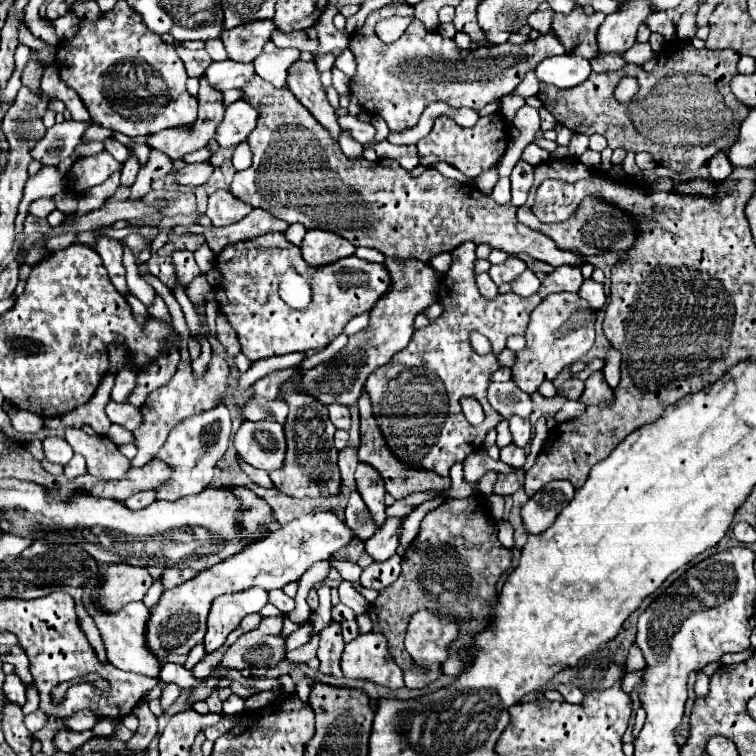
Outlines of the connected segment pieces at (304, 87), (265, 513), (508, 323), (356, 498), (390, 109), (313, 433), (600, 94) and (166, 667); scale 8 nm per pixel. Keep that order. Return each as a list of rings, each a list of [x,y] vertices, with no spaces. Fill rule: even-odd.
[[[295,61],[293,67],[289,69],[287,87],[309,109],[309,113],[319,123],[323,123],[325,129],[331,131],[333,139],[337,139],[337,135],[339,135],[339,123],[337,123],[333,107],[327,101],[327,93],[323,89],[321,81],[319,81],[319,71],[317,71],[315,63],[313,61],[309,61],[309,63]]]
[[[235,487],[235,495],[239,495],[239,499],[243,499],[243,505],[247,507],[247,511],[243,511],[243,527],[247,527],[247,531],[255,531],[259,523],[267,523],[267,527],[271,529],[277,517],[263,497],[259,497],[247,487]]]
[[[463,243],[453,251],[451,267],[445,273],[445,277],[441,279],[441,287],[439,287],[439,303],[443,305],[443,313],[439,315],[439,319],[429,323],[425,329],[417,329],[413,333],[413,339],[407,345],[407,349],[395,353],[391,357],[391,361],[387,365],[379,367],[377,371],[373,371],[365,383],[365,389],[371,395],[373,413],[381,427],[381,433],[385,435],[387,445],[391,449],[395,449],[393,453],[401,461],[405,461],[413,467],[433,469],[441,477],[449,477],[449,469],[453,463],[463,461],[469,453],[477,451],[485,439],[485,433],[501,421],[501,415],[487,401],[487,389],[491,385],[491,375],[497,369],[501,369],[497,355],[507,347],[507,337],[525,335],[529,315],[537,305],[533,297],[513,295],[513,291],[505,293],[505,295],[499,293],[495,299],[485,299],[479,293],[477,283],[475,283],[475,261],[477,261],[475,243]],[[473,329],[477,329],[479,333],[489,337],[489,341],[493,345],[493,355],[477,355],[471,349],[469,331],[473,331]],[[463,395],[471,395],[481,401],[481,405],[485,409],[485,421],[481,425],[473,427],[461,413],[459,399]]]
[[[357,491],[351,493],[345,515],[347,515],[347,525],[351,525],[351,531],[355,531],[355,537],[365,541],[371,535],[375,535],[377,527],[375,527],[375,523],[371,523],[371,511],[367,511],[367,505],[363,503],[363,499]]]
[[[393,3],[371,11],[365,25],[351,35],[349,49],[355,55],[357,73],[351,77],[349,87],[351,93],[357,95],[361,107],[369,113],[379,113],[391,131],[413,127],[423,109],[435,101],[443,101],[449,107],[479,111],[489,101],[511,93],[541,59],[565,55],[565,47],[553,31],[523,45],[503,43],[467,51],[459,47],[445,47],[443,37],[427,31],[419,19],[411,21],[401,39],[389,45],[375,33],[375,25],[379,19],[387,19],[387,15],[413,15],[413,7],[407,3]]]
[[[339,335],[335,337],[325,349],[317,351],[315,355],[309,355],[299,371],[287,379],[279,393],[285,399],[285,403],[289,405],[289,417],[287,423],[283,425],[285,429],[285,439],[287,439],[287,459],[283,461],[281,469],[275,469],[271,473],[271,481],[275,483],[275,487],[281,493],[287,493],[295,499],[303,499],[303,497],[329,497],[329,495],[337,495],[339,485],[341,485],[341,477],[339,477],[339,469],[337,469],[337,451],[333,449],[333,433],[335,427],[329,421],[329,413],[327,407],[323,403],[319,403],[319,399],[315,399],[313,395],[299,391],[299,383],[301,377],[311,371],[313,367],[317,367],[319,363],[325,363],[329,359],[333,359],[343,347],[347,345],[347,335]]]
[[[669,41],[659,53],[653,73],[623,65],[619,71],[591,73],[585,83],[571,89],[541,83],[537,97],[557,123],[571,131],[583,135],[599,133],[609,141],[611,149],[625,147],[635,153],[647,151],[657,165],[675,173],[687,173],[701,169],[715,153],[729,151],[739,135],[741,117],[745,119],[749,113],[729,89],[729,81],[737,73],[737,61],[739,55],[731,49],[695,49],[689,43],[679,45],[679,41]],[[623,75],[637,77],[643,89],[629,105],[619,105],[613,99],[613,89]]]
[[[169,661],[161,665],[159,679],[161,679],[163,683],[175,683],[175,685],[179,685],[181,689],[193,687],[196,683],[201,682],[197,677],[193,677],[193,673],[191,673],[187,667],[177,665],[177,663],[169,663]]]

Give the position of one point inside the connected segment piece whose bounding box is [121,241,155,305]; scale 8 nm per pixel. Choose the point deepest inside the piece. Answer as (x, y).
(139, 288)

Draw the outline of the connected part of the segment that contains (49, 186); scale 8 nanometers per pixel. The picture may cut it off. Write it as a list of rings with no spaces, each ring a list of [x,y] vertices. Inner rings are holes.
[[[43,167],[35,177],[29,177],[25,185],[25,195],[19,205],[15,231],[23,229],[23,221],[27,217],[27,207],[31,201],[41,199],[41,197],[53,197],[57,193],[63,193],[63,177],[55,167]]]

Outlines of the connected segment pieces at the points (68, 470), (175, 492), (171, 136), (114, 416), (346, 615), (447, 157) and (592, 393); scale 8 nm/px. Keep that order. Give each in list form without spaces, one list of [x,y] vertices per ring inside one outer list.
[[[75,455],[67,465],[65,465],[65,475],[67,477],[79,477],[85,475],[85,459],[81,455]]]
[[[219,405],[211,411],[193,415],[191,419],[185,419],[183,423],[179,423],[169,433],[165,445],[155,455],[155,459],[169,463],[175,469],[171,479],[157,489],[157,499],[175,501],[179,497],[187,497],[203,491],[205,485],[211,483],[213,467],[217,465],[219,457],[225,453],[229,445],[229,437],[231,437],[231,417],[229,417],[227,405]]]
[[[199,77],[199,113],[197,119],[191,127],[177,127],[177,129],[163,129],[155,135],[149,137],[147,145],[153,149],[159,149],[167,153],[173,161],[181,159],[183,155],[203,149],[209,139],[215,137],[217,125],[223,121],[225,115],[225,103],[223,103],[223,93],[215,91],[203,79]]]
[[[109,401],[109,405],[105,407],[107,417],[111,419],[111,423],[117,423],[121,427],[125,427],[127,431],[135,431],[135,427],[139,427],[139,423],[143,421],[141,409],[135,405],[121,405],[115,401]]]
[[[341,603],[333,605],[333,607],[331,607],[331,617],[333,617],[333,621],[337,621],[337,623],[341,625],[345,643],[349,643],[351,639],[355,639],[355,637],[359,635],[357,621],[355,621],[355,613],[353,613],[349,607],[345,607],[345,605],[341,605]]]
[[[493,113],[493,115],[487,115],[487,117],[481,117],[473,127],[469,129],[463,129],[459,127],[453,119],[449,117],[437,117],[435,119],[435,125],[431,129],[431,133],[421,139],[417,143],[417,149],[419,149],[419,163],[429,167],[433,163],[439,163],[439,161],[445,161],[449,165],[453,165],[455,169],[459,169],[461,173],[465,173],[467,177],[477,177],[481,175],[483,171],[491,169],[499,157],[505,153],[507,149],[507,123],[503,121],[501,113]]]
[[[595,371],[585,381],[585,391],[581,395],[581,401],[585,405],[597,405],[597,403],[605,403],[611,399],[613,399],[613,393],[611,393],[611,387],[607,385],[607,381],[603,379],[603,371]]]

